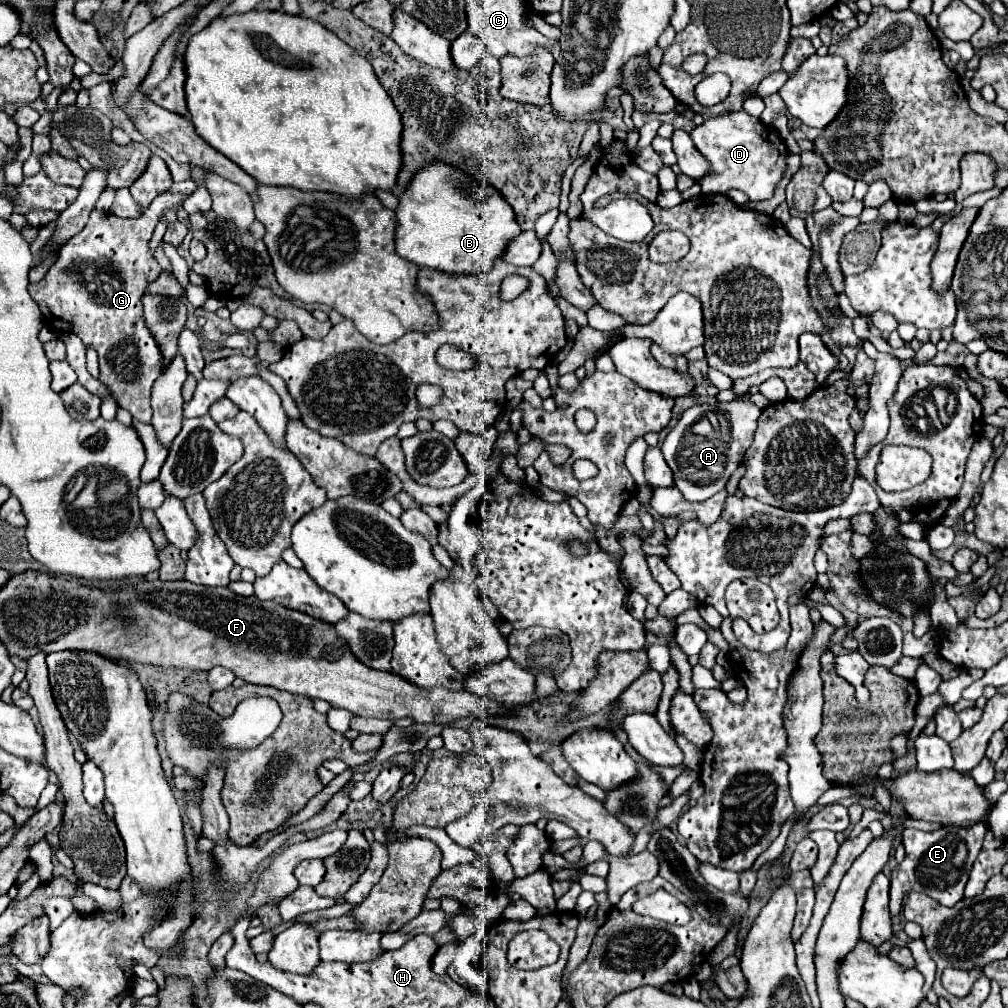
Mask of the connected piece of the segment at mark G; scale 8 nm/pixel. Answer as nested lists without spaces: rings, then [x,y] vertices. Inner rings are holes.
[[[184,180],[184,182],[172,184],[172,188],[166,190],[164,194],[156,196],[154,202],[148,206],[148,210],[136,220],[116,218],[114,214],[92,210],[86,228],[60,248],[60,254],[56,256],[48,274],[40,282],[28,286],[32,300],[38,304],[44,320],[52,328],[56,328],[60,332],[78,334],[86,346],[90,346],[98,352],[100,382],[104,382],[104,386],[108,386],[108,390],[112,392],[112,396],[120,408],[128,410],[134,416],[134,420],[140,420],[144,424],[150,424],[150,418],[152,418],[152,408],[150,408],[152,384],[162,374],[162,368],[164,368],[160,348],[156,346],[156,340],[152,338],[150,330],[146,328],[144,316],[142,316],[142,296],[144,296],[148,284],[152,284],[158,278],[158,274],[162,272],[158,262],[150,254],[148,242],[152,240],[152,232],[154,232],[156,222],[162,216],[162,212],[176,204],[182,204],[194,192],[194,188],[198,188],[198,184],[194,180]]]

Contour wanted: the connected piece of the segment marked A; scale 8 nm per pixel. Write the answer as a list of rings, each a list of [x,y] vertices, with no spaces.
[[[734,400],[698,404],[680,416],[678,424],[668,432],[660,450],[674,472],[676,488],[688,502],[704,502],[726,486],[732,472],[740,466],[742,456],[752,444],[756,420],[760,414],[762,410],[752,402]]]

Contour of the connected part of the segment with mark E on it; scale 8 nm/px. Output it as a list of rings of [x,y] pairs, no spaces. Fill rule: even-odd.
[[[980,822],[972,828],[938,828],[934,832],[922,830],[904,830],[902,842],[906,848],[906,858],[900,866],[894,868],[894,876],[890,878],[890,914],[900,912],[900,904],[904,894],[910,890],[920,890],[932,898],[936,898],[944,906],[954,906],[964,896],[964,886],[968,882],[972,864],[982,848],[984,834],[988,832],[988,824]]]

